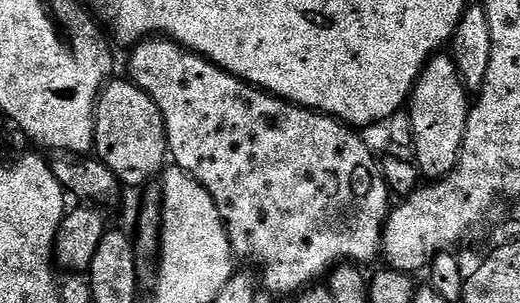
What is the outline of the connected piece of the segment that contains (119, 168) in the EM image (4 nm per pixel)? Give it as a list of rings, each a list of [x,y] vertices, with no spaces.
[[[109,81],[105,85],[96,103],[94,154],[106,164],[106,168],[110,168],[110,172],[114,172],[114,176],[118,176],[121,187],[144,188],[155,179],[152,177],[156,173],[159,175],[165,169],[169,157],[164,117],[158,104],[154,104],[154,100],[150,100],[146,91],[138,88],[135,82],[116,81]]]

